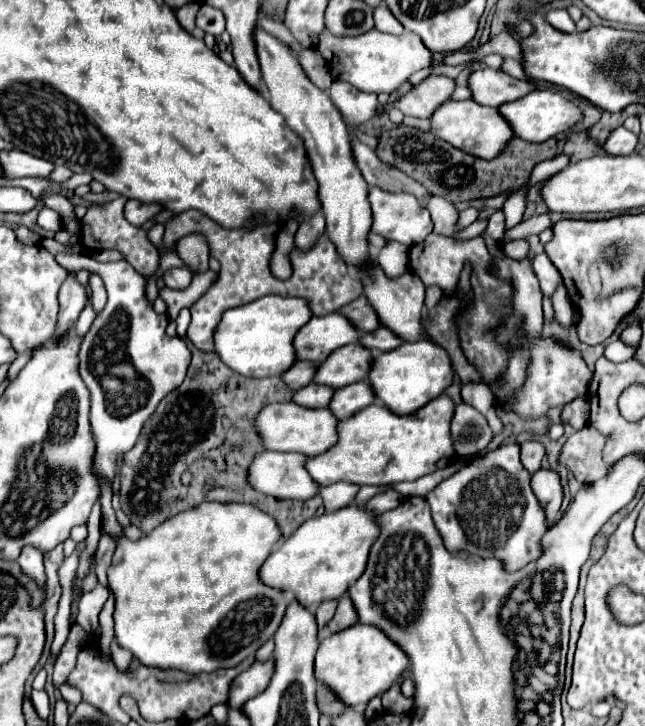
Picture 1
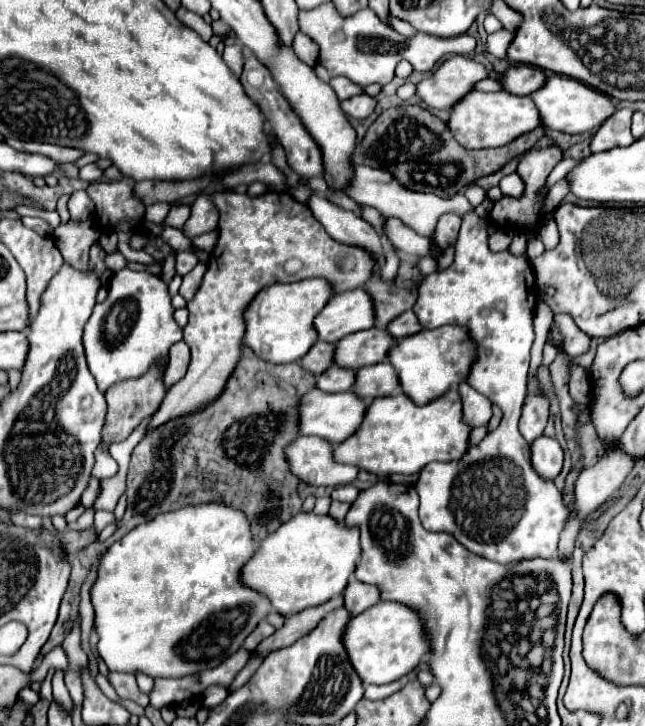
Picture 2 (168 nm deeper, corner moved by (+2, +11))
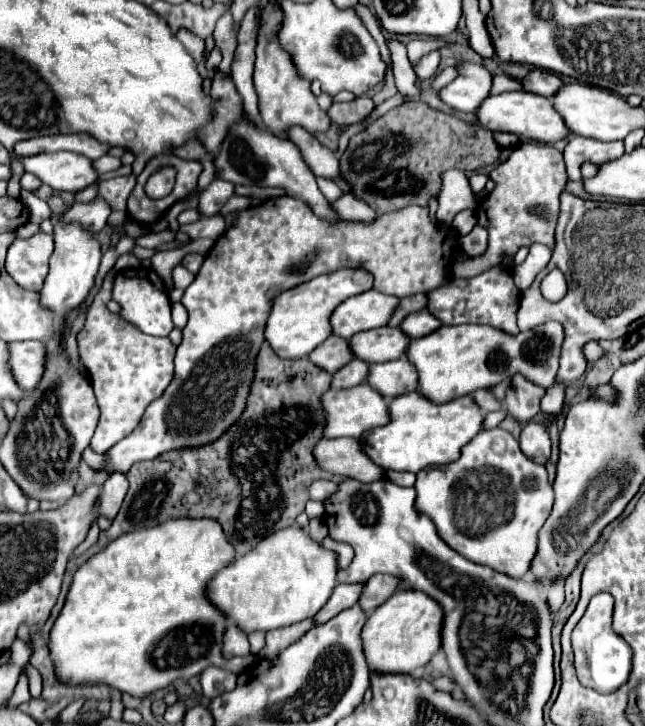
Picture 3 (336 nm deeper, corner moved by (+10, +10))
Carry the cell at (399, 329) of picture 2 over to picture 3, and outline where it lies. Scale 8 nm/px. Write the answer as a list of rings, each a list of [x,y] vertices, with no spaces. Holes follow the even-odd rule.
[[[427,310],[421,312],[413,312],[409,314],[403,322],[401,322],[401,330],[409,336],[409,338],[421,338],[425,334],[431,334],[433,330],[437,330],[441,326],[441,322],[437,318],[433,318]]]

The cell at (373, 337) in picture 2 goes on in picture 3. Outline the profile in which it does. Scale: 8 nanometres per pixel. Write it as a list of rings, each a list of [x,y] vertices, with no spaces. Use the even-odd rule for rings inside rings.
[[[375,328],[367,332],[359,332],[349,340],[349,348],[355,358],[373,364],[373,362],[389,362],[397,360],[405,354],[409,338],[401,334],[399,328]]]

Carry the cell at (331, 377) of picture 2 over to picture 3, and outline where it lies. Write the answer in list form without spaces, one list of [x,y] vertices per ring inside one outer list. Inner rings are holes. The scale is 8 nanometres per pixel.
[[[353,358],[353,362],[345,364],[341,370],[337,370],[333,374],[333,390],[345,390],[349,386],[357,386],[361,382],[367,380],[367,368],[369,364],[363,362],[363,360],[357,360]]]

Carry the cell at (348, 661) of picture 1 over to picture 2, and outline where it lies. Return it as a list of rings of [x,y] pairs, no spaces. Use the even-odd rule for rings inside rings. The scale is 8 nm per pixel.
[[[379,601],[349,621],[343,633],[343,641],[363,683],[393,683],[419,665],[419,661],[431,651],[429,637],[421,623],[423,619],[413,607],[395,601]]]

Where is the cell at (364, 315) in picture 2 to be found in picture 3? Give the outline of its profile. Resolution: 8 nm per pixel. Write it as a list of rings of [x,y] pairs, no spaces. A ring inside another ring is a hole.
[[[367,290],[347,298],[331,314],[329,322],[333,326],[333,336],[351,338],[357,332],[385,326],[397,308],[397,302],[399,300],[395,296],[387,296],[377,290]]]

